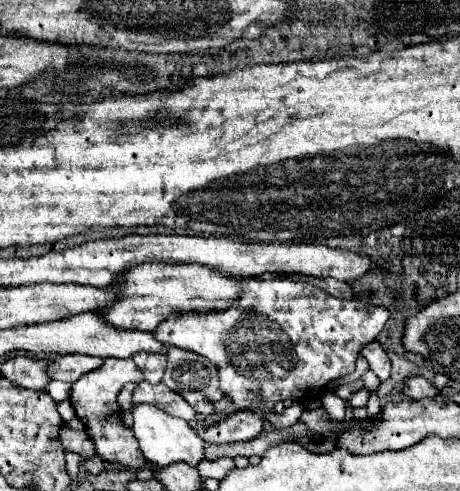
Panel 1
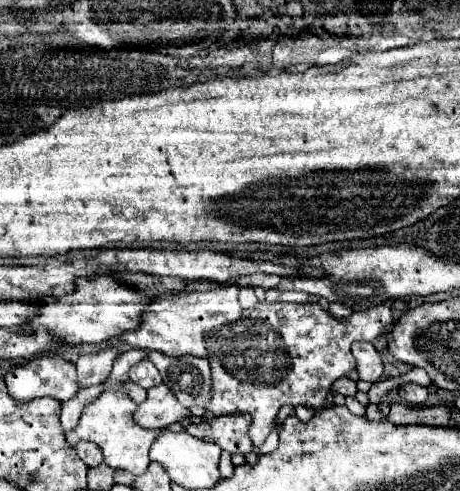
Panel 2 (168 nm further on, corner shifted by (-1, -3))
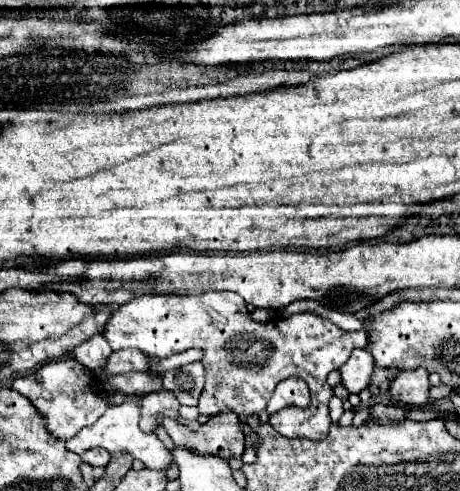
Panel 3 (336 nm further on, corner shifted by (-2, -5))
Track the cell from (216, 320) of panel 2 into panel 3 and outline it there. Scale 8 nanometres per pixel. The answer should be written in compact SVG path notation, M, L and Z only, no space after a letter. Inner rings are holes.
M218 291L218 293L204 293L204 295L142 295L134 297L130 303L122 305L108 321L108 329L104 329L104 337L114 351L134 347L152 357L170 357L182 353L186 349L198 347L204 351L202 365L206 367L206 385L200 395L198 411L202 415L218 415L226 409L236 411L242 421L248 421L252 415L260 415L266 409L276 385L288 377L304 379L310 387L312 399L310 407L298 411L292 409L292 421L288 423L274 423L274 427L286 437L306 437L306 439L324 439L330 429L330 415L328 403L334 397L334 389L328 385L326 377L330 371L340 369L344 361L348 361L352 349L368 345L368 333L362 331L344 331L336 327L332 321L322 319L318 315L300 313L288 319L270 319L268 323L258 323L244 311L244 301L232 291Z

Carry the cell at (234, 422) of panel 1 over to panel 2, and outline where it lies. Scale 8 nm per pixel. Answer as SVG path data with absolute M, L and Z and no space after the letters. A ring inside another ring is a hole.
M235 413L235 415L205 419L197 425L187 423L185 431L189 435L195 435L197 439L217 443L223 451L245 455L253 451L253 443L249 439L249 425L251 425L251 415Z

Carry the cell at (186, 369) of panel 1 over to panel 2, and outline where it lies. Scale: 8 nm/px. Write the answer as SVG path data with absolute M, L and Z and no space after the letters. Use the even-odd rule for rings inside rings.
M151 351L149 359L159 369L163 383L177 395L177 399L187 409L205 407L209 403L211 371L207 359L191 355L167 357L157 351Z

